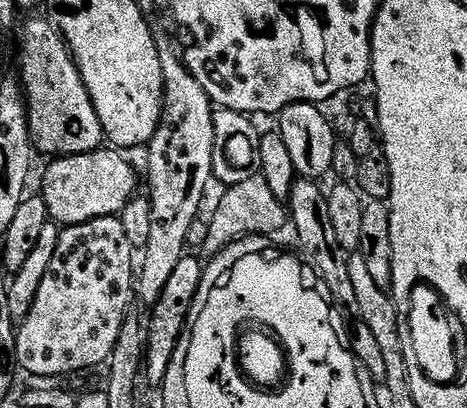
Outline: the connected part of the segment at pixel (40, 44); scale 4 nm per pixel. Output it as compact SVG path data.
M32 19L24 27L22 86L28 100L28 125L33 129L49 127L52 130L52 147L57 156L84 155L87 151L101 150L106 136L90 101L90 93L64 36L49 20L48 23L44 19Z

